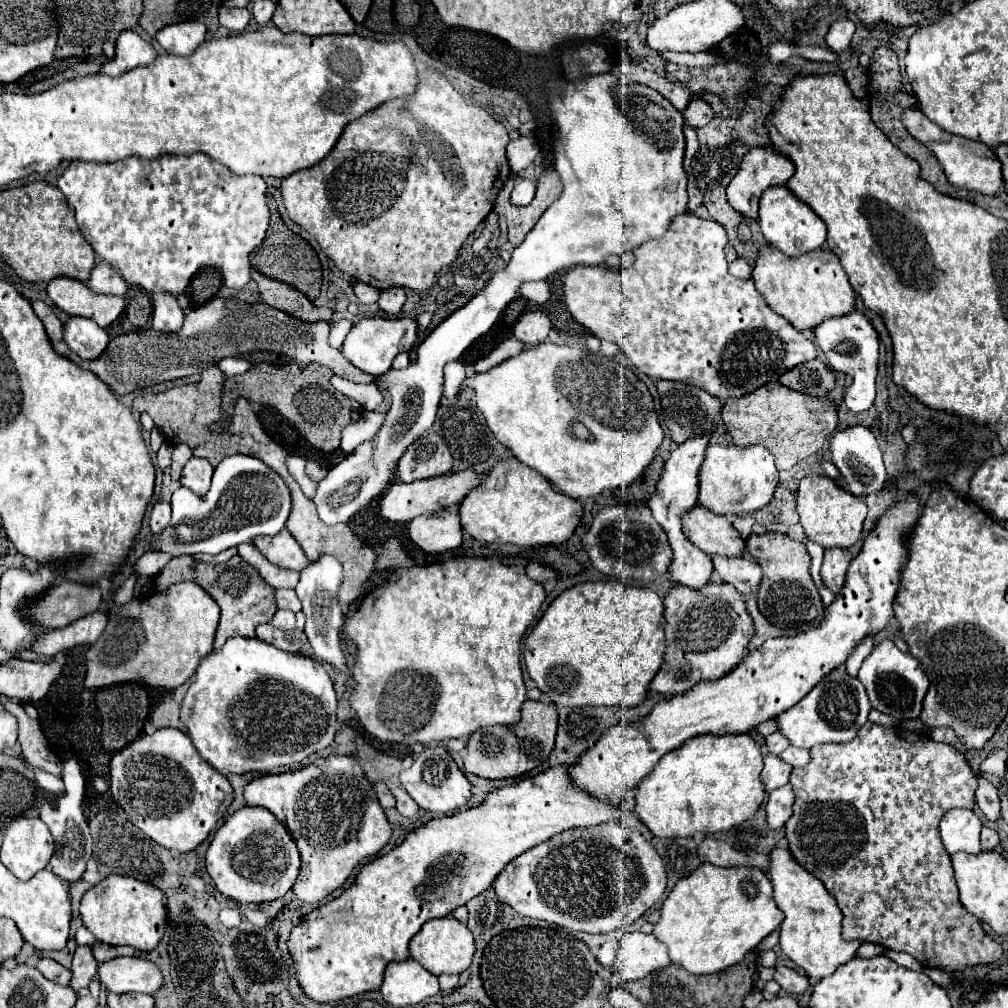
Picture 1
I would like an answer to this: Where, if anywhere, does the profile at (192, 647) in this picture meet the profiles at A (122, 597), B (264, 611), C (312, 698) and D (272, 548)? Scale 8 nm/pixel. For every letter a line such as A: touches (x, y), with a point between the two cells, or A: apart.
A: touches (123, 604)
B: touches (207, 593)
C: touches (198, 662)
D: apart

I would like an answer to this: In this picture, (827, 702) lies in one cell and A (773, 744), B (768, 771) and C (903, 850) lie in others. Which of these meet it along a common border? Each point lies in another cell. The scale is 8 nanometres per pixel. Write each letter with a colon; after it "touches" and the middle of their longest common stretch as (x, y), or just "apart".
A: touches (784, 736)
B: apart
C: touches (840, 742)

